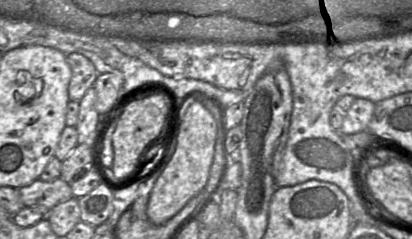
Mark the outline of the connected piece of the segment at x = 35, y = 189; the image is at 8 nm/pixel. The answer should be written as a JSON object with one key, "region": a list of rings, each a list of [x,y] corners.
{"region":[[[60,177],[48,182],[37,179],[18,190],[24,206],[41,207],[46,211],[73,197],[70,184]]]}

